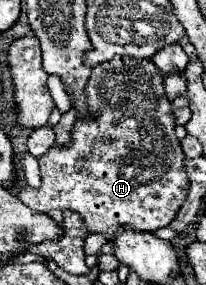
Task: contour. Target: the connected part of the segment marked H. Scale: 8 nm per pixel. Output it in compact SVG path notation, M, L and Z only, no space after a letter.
M113 58L97 64L87 84L87 98L91 108L99 108L99 120L95 120L95 124L77 120L73 142L65 148L53 146L39 158L43 186L37 190L29 186L23 188L19 200L33 210L75 210L83 216L89 232L99 232L109 240L119 226L131 226L145 232L169 226L187 196L187 174L183 172L185 154L175 136L175 120L167 104L159 68L155 68L151 60L139 58Z

